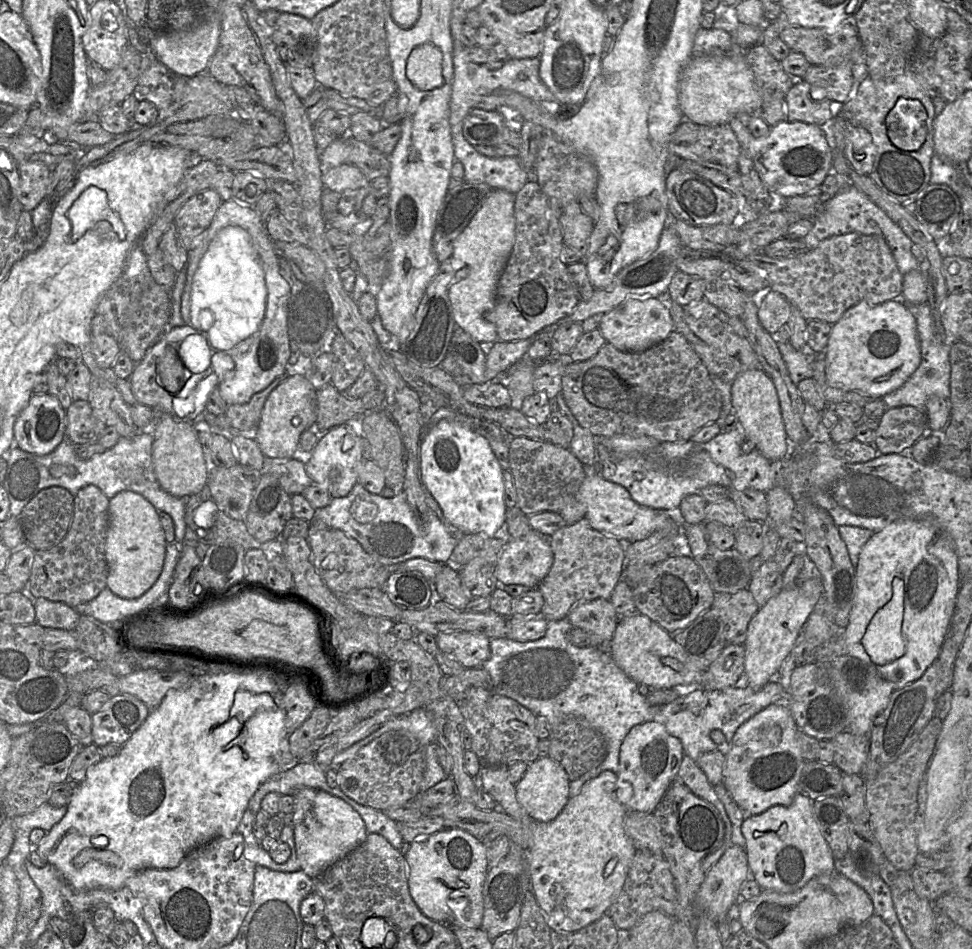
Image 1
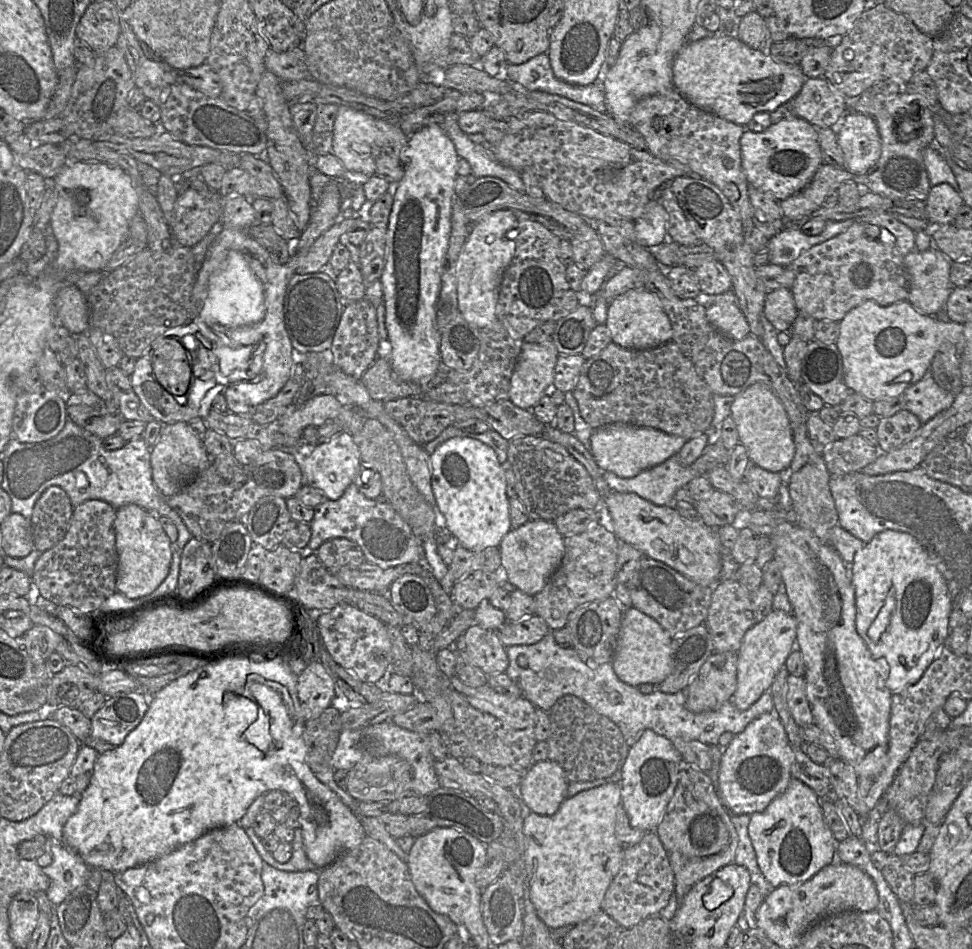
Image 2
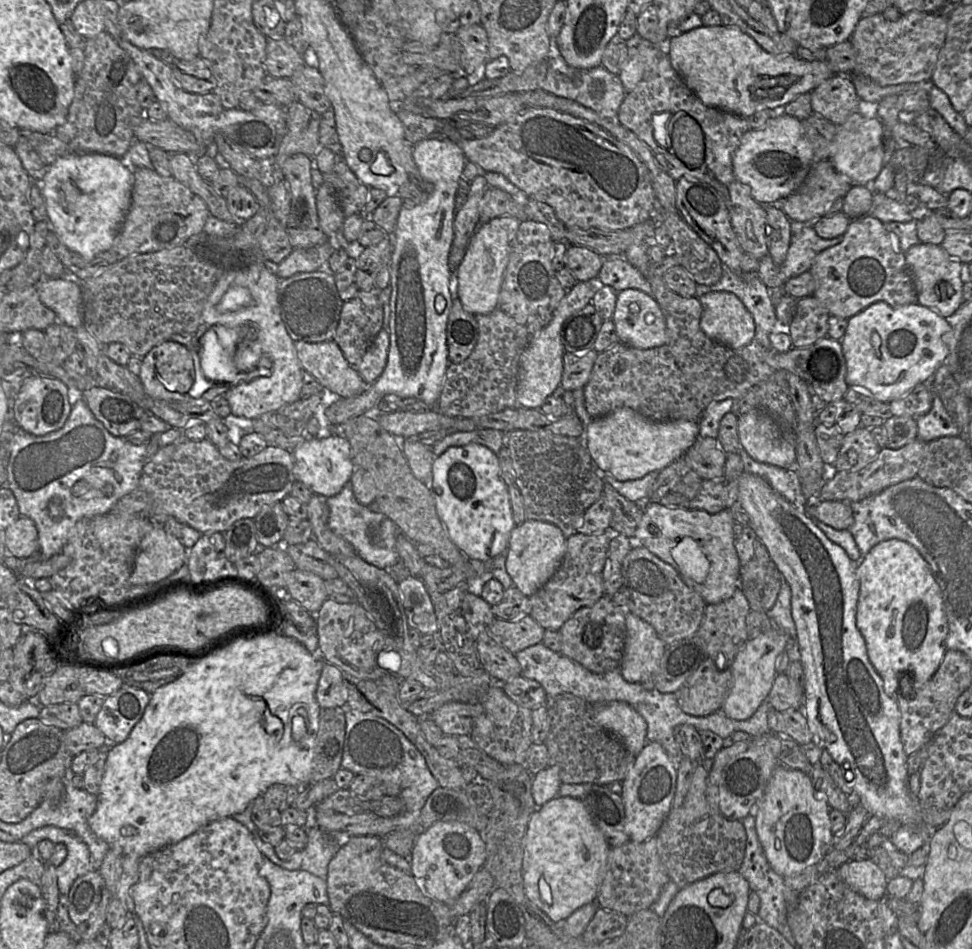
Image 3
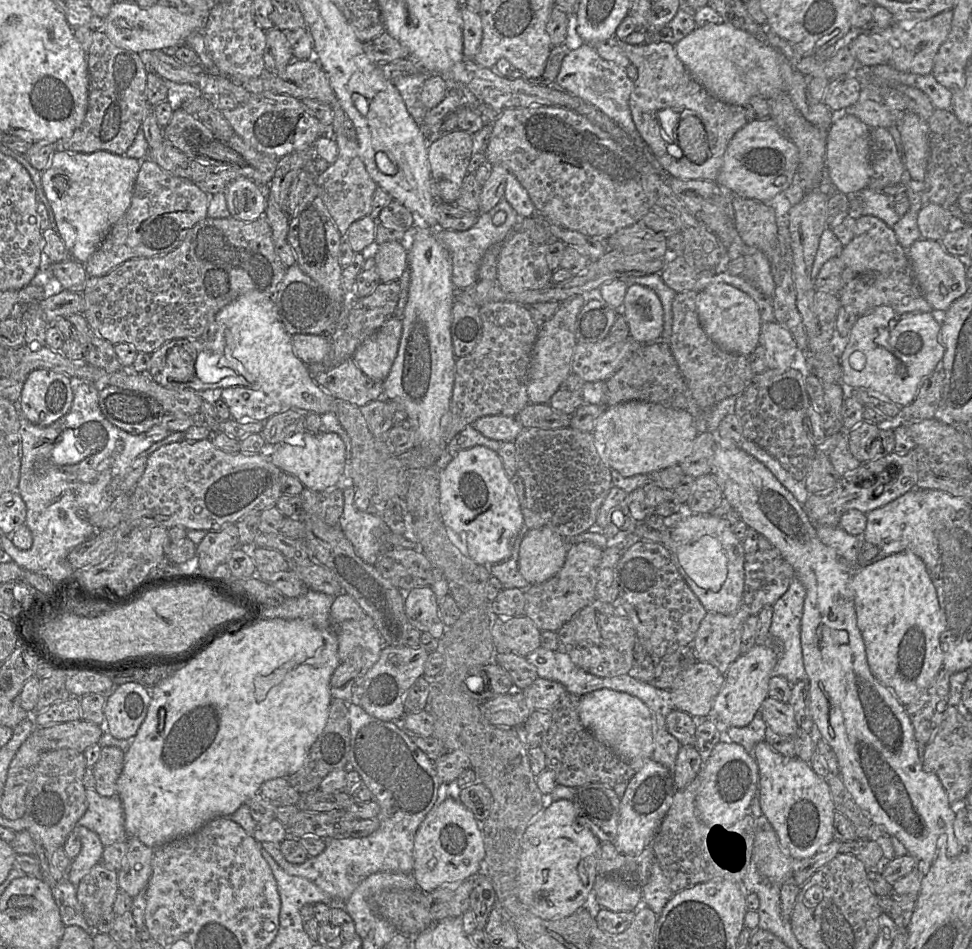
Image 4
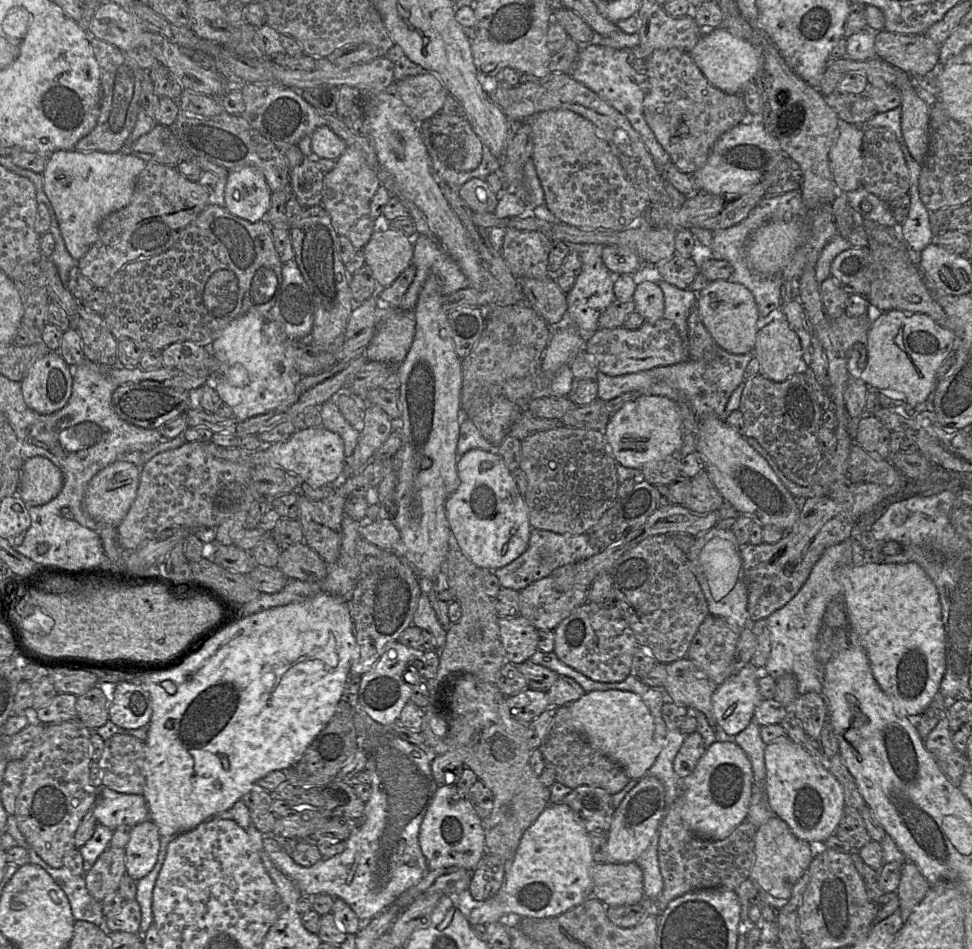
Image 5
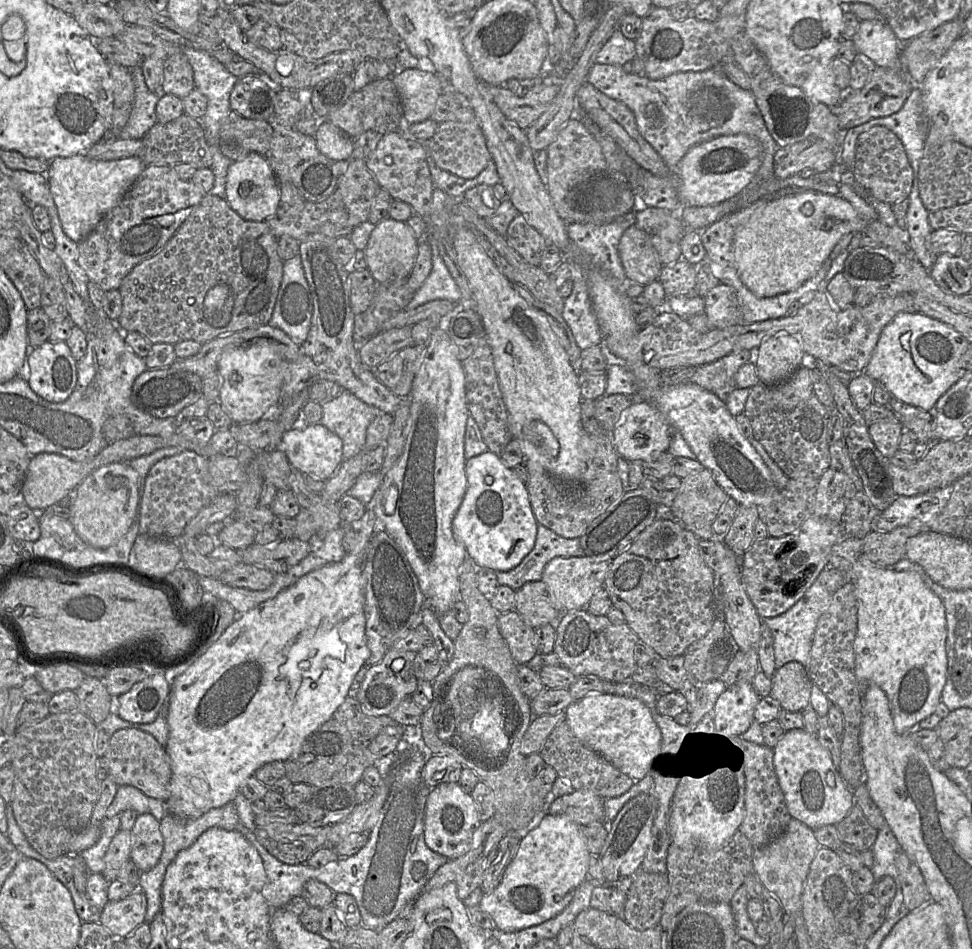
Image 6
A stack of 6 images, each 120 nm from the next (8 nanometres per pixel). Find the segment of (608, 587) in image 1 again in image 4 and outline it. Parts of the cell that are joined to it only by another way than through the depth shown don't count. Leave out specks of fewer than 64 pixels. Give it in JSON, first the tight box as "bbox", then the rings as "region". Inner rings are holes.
{"bbox":[524,542,603,632],"region":[[[590,542],[569,545],[564,565],[549,580],[528,586],[525,590],[524,615],[530,618],[540,631],[557,632],[578,611],[595,599],[599,565],[603,549]]]}

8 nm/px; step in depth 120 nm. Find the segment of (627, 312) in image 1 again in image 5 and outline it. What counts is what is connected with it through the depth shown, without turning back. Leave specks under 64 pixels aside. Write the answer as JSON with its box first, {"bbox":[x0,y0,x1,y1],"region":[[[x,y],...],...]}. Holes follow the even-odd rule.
{"bbox":[632,280,664,323],"region":[[[645,280],[639,283],[632,300],[635,312],[643,316],[646,323],[654,323],[664,317],[664,294],[656,282]]]}

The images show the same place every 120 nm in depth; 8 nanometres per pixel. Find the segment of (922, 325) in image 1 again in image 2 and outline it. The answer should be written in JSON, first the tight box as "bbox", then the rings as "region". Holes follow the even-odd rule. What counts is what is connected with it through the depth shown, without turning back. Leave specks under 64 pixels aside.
{"bbox":[903,367,955,425],"region":[[[930,367],[918,382],[903,392],[904,407],[923,425],[939,412],[948,409],[955,396],[938,386]]]}

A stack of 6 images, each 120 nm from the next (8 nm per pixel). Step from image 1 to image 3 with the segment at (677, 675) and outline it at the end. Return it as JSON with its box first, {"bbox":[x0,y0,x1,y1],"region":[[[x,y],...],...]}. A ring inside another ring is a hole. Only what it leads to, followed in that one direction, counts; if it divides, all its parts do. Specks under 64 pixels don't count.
{"bbox":[619,612,666,683],"region":[[[631,612],[625,619],[626,642],[619,670],[627,682],[640,683],[645,674],[656,672],[666,645],[646,621]]]}

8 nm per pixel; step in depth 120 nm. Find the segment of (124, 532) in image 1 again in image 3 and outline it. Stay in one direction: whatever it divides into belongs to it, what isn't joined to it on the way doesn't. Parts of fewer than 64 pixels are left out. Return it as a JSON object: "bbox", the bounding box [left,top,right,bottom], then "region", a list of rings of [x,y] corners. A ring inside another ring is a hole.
{"bbox":[131,523,186,585],"region":[[[154,523],[137,547],[131,585],[155,584],[166,579],[184,564],[186,550],[180,539],[167,533],[162,524]]]}

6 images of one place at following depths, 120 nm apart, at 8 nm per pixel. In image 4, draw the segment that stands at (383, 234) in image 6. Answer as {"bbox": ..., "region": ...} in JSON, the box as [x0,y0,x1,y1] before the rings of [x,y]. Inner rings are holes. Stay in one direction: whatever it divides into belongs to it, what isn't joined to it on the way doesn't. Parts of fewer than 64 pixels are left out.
{"bbox":[374,241,408,283],"region":[[[389,241],[377,245],[374,259],[382,283],[398,281],[408,268],[408,252],[400,241]]]}

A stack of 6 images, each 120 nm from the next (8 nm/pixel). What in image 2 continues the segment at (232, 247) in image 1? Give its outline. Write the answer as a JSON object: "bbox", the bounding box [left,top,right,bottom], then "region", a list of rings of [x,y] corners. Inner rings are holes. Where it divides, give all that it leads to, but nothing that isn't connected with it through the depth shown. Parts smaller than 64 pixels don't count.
{"bbox":[199,250,264,328],"region":[[[230,250],[225,261],[210,275],[208,295],[199,316],[208,325],[218,323],[227,328],[256,324],[264,318],[262,284],[240,252]]]}

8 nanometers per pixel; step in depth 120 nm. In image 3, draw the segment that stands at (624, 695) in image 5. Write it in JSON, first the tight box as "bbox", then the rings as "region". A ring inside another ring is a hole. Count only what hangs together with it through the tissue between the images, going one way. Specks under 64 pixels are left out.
{"bbox":[592,702,648,757],"region":[[[625,702],[592,705],[596,722],[618,739],[632,757],[638,755],[648,743],[644,718]]]}

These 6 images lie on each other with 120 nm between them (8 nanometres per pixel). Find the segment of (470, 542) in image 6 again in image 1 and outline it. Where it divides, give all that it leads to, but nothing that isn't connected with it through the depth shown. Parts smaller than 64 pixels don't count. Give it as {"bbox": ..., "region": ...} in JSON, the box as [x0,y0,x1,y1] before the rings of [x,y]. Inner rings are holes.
{"bbox":[420,420,506,537],"region":[[[441,420],[431,427],[420,445],[420,478],[440,505],[446,520],[466,534],[495,537],[506,521],[503,470],[488,439],[459,423]]]}

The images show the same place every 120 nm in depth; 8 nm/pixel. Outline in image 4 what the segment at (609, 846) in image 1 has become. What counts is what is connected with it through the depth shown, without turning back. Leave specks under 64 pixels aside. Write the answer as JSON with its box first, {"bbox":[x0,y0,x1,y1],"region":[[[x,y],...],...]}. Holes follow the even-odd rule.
{"bbox":[517,799,600,920],"region":[[[561,799],[552,802],[542,815],[529,824],[521,838],[517,859],[517,885],[519,900],[537,917],[554,920],[575,913],[586,902],[593,890],[598,875],[596,867],[599,860],[600,841],[586,827],[576,820],[574,804]]]}

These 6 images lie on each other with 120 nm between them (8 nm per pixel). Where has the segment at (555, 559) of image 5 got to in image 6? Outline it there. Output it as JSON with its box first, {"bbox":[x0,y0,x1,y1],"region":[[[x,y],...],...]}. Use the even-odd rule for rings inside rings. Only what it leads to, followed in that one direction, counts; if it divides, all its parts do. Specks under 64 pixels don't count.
{"bbox":[495,524,583,590],"region":[[[538,524],[533,549],[518,566],[509,571],[495,571],[499,585],[518,590],[525,583],[539,581],[546,564],[556,557],[583,556],[579,538],[559,536],[547,527]]]}

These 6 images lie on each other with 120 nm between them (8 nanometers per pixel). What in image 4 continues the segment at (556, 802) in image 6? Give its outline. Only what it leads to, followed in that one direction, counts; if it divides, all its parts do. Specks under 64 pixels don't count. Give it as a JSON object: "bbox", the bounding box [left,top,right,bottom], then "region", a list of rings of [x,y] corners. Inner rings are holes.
{"bbox":[571,783,620,843],"region":[[[588,783],[575,788],[571,801],[577,823],[588,828],[600,842],[613,843],[618,831],[620,800],[612,788]]]}

